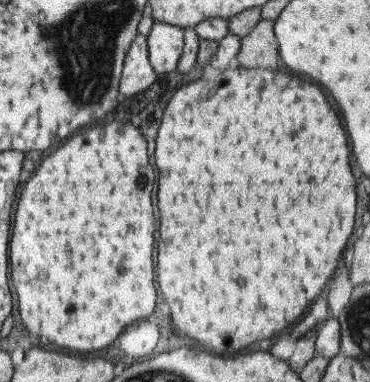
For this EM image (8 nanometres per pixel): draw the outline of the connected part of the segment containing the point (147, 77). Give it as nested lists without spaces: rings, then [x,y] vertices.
[[[138,34],[124,58],[120,93],[135,96],[146,91],[157,80],[157,73],[151,67],[148,57],[147,36]]]

